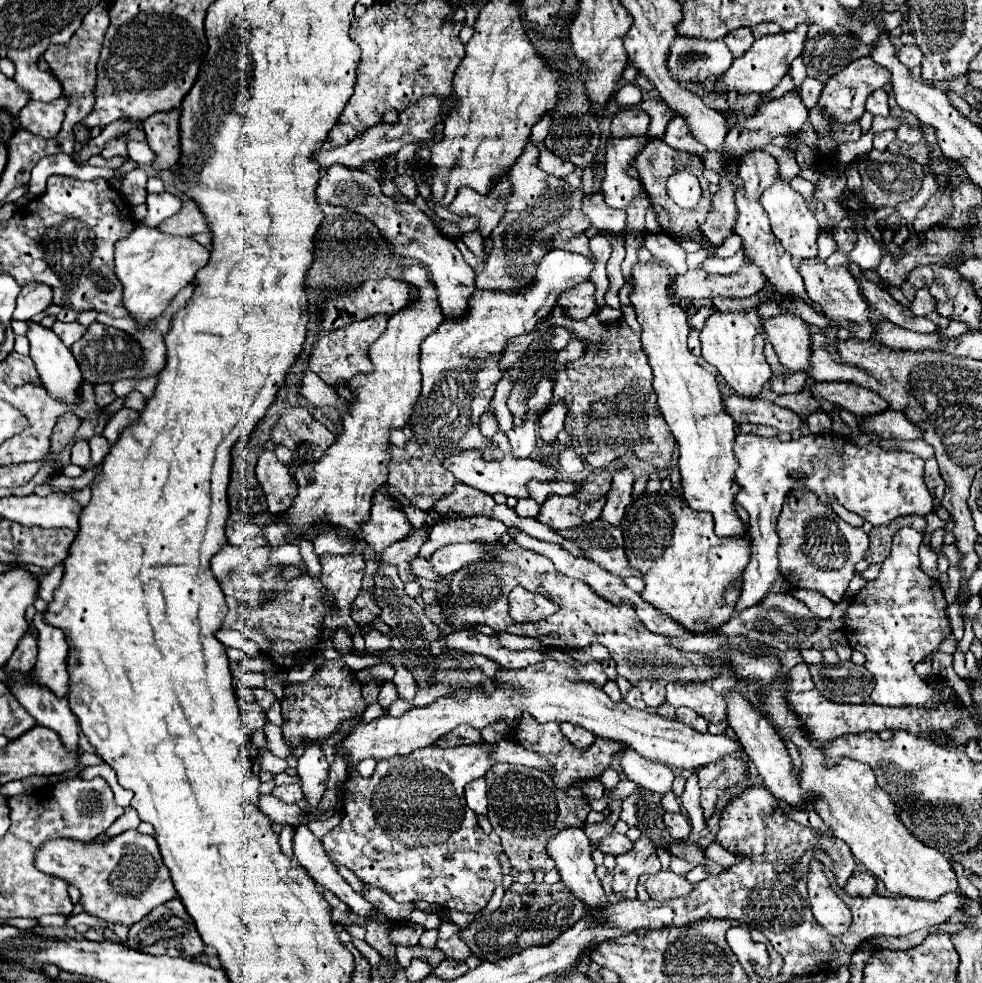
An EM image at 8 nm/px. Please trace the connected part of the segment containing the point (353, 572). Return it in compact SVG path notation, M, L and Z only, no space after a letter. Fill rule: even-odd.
M325 554L319 556L319 562L323 566L319 580L333 594L333 604L337 604L333 612L327 610L325 626L331 632L345 628L349 634L355 634L357 624L351 618L351 604L361 592L365 562L357 554Z

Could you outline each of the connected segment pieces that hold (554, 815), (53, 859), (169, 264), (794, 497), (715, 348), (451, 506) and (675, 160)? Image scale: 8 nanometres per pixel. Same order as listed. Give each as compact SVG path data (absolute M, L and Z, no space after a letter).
M497 762L485 774L487 778L487 796L489 796L489 822L493 824L493 832L501 836L501 846L517 872L523 870L551 870L555 866L547 854L547 842L557 832L575 826L581 828L589 814L587 798L581 794L579 798L571 798L565 792L559 792L553 780L535 768Z
M127 830L107 844L51 840L39 848L35 864L47 874L55 874L69 880L69 884L75 884L81 892L85 912L105 918L111 924L131 926L147 916L155 906L177 896L155 836L141 834L139 830Z
M143 224L135 226L127 238L117 242L117 252L115 252L115 272L125 286L125 296L123 296L125 308L129 308L131 316L139 324L147 324L149 320L157 318L171 304L177 292L183 290L195 278L195 274L209 262L209 256L211 256L209 250L203 248L199 242L195 242L193 236L171 236L161 232L159 226L143 226Z
M791 492L777 518L779 570L791 588L809 588L839 602L855 576L855 564L869 552L869 536L863 528L843 522L829 506L819 504L813 492Z
M755 308L743 310L743 312L719 312L719 310L715 310L715 314L709 316L705 328L701 330L701 344L703 344L703 358L717 368L717 372L723 376L727 386L731 386L731 390L737 396L757 398L761 394L763 384L771 378L771 366L767 364L767 360L763 356L765 334L763 334L763 326L761 326L761 316L757 314Z
M457 484L455 492L451 492L449 496L445 496L437 502L435 510L439 514L447 514L449 510L453 510L453 512L459 512L461 516L479 516L479 514L497 516L497 518L503 518L505 524L507 524L507 510L505 512L499 510L495 514L495 510L493 510L495 502L491 502L491 500L493 498L487 496L485 492L470 486L463 486L463 484Z
M661 138L647 140L645 148L637 154L633 166L637 168L643 190L647 192L651 202L667 200L665 182L671 174L681 172L681 170L697 174L701 188L703 188L703 198L709 200L713 196L709 192L709 182L703 178L703 164L699 164L699 156L679 152L679 150L667 146Z

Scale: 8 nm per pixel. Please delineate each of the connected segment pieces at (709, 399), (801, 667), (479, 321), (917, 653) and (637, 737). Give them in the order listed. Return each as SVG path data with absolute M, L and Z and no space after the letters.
M645 262L637 264L633 268L633 294L631 294L631 304L637 312L637 320L643 326L641 334L641 344L645 354L649 356L649 364L653 368L653 388L655 394L659 396L659 410L675 436L679 444L679 470L681 470L681 480L683 480L683 494L693 510L703 510L713 514L715 518L715 534L721 538L743 538L747 532L747 524L739 518L735 510L735 496L739 492L739 486L735 482L735 470L737 470L737 458L733 452L735 446L735 422L731 416L725 414L723 404L721 404L721 394L717 388L717 380L711 372L707 372L703 366L699 366L699 358L689 350L687 346L687 334L689 334L689 322L685 316L685 310L679 308L679 304L669 296L669 282L671 276L667 274L665 268L661 268L655 262Z
M797 664L795 668L791 668L789 672L793 672L793 692L805 692L805 690L813 690L813 678L809 672L809 664Z
M549 250L537 264L531 284L517 292L475 290L467 312L459 318L445 318L437 332L421 344L423 390L415 402L409 426L423 452L439 456L463 450L481 450L485 458L501 458L501 450L479 432L479 416L491 402L495 384L501 378L499 360L509 338L529 334L553 310L559 296L589 280L595 256L567 250Z
M901 528L893 538L891 556L883 562L881 572L875 580L867 582L865 588L853 598L849 610L845 612L845 634L849 640L849 646L863 652L867 662L865 668L875 678L875 690L871 692L871 700L879 706L935 706L933 692L929 692L927 682L919 678L913 670L917 662L921 662L925 656L935 652L943 640L953 638L953 630L949 626L949 618L945 614L947 602L943 598L943 590L937 580L929 578L919 568L919 546L921 546L923 534L913 528Z
M551 658L529 668L503 670L493 682L497 684L497 690L491 696L485 692L471 690L465 700L457 700L453 694L447 694L443 698L437 698L429 706L411 708L399 718L381 716L371 720L369 724L361 724L353 732L349 732L339 744L333 746L335 756L343 758L349 768L355 768L365 758L381 762L435 744L435 740L439 740L459 724L471 724L473 728L483 730L485 726L497 720L505 720L509 726L513 726L517 724L517 720L521 720L523 712L529 712L541 724L571 722L583 726L595 736L619 740L631 746L647 760L675 768L697 770L711 762L719 762L723 754L741 756L741 744L727 738L725 734L701 734L689 728L687 724L677 724L675 720L667 720L655 712L635 710L627 706L623 700L613 702L601 688L593 688L593 684L583 682L573 672L573 668L569 668L567 664L557 664Z

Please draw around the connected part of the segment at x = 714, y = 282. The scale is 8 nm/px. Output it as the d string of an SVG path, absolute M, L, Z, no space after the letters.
M749 264L731 276L709 276L703 270L687 270L681 276L675 276L673 298L675 300L695 300L695 298L747 298L757 294L765 286L763 272Z

